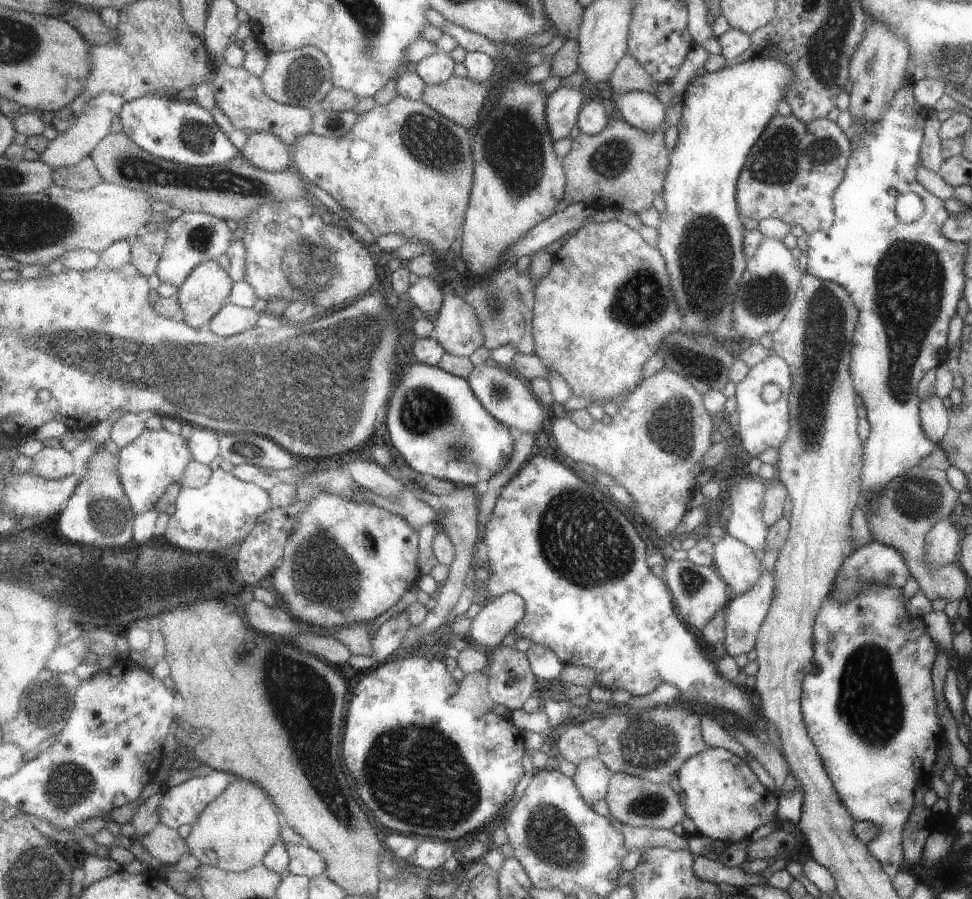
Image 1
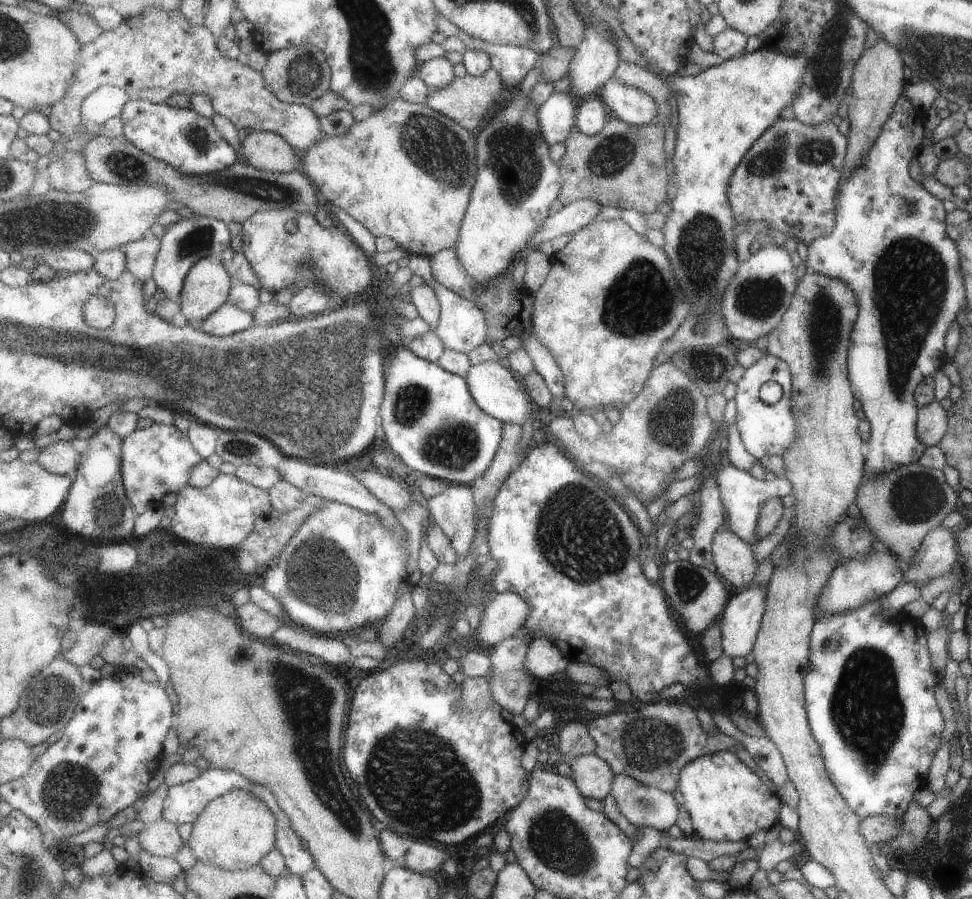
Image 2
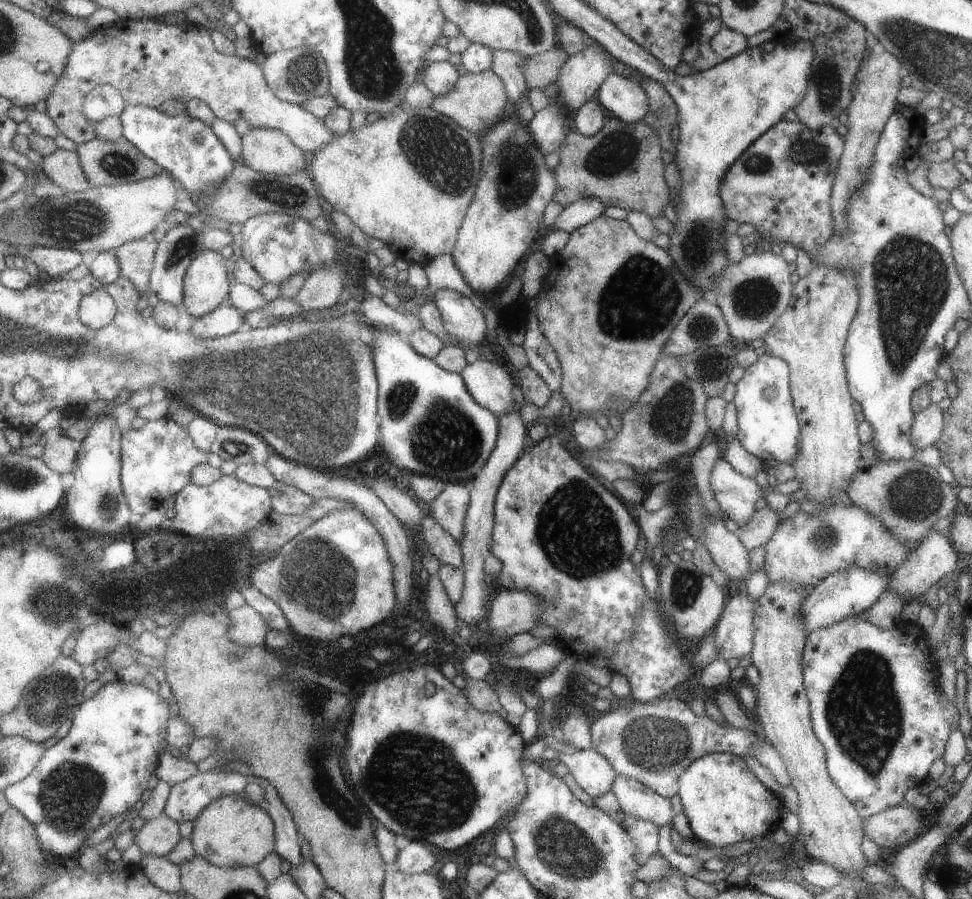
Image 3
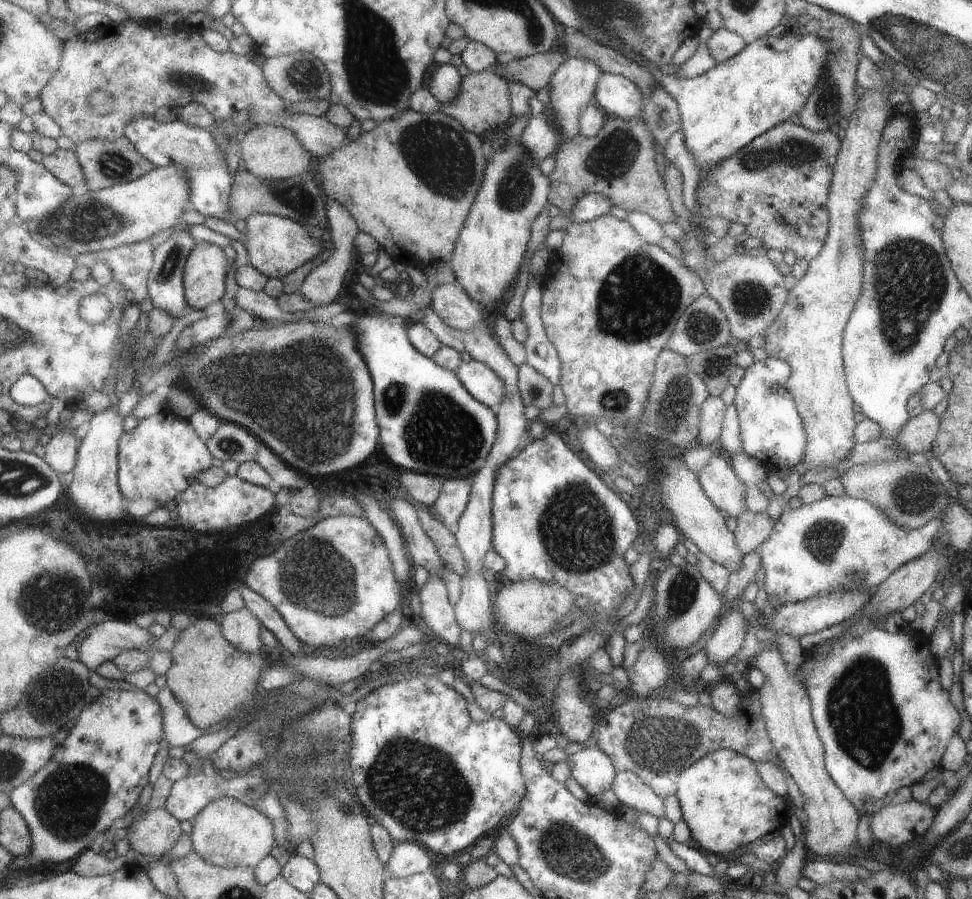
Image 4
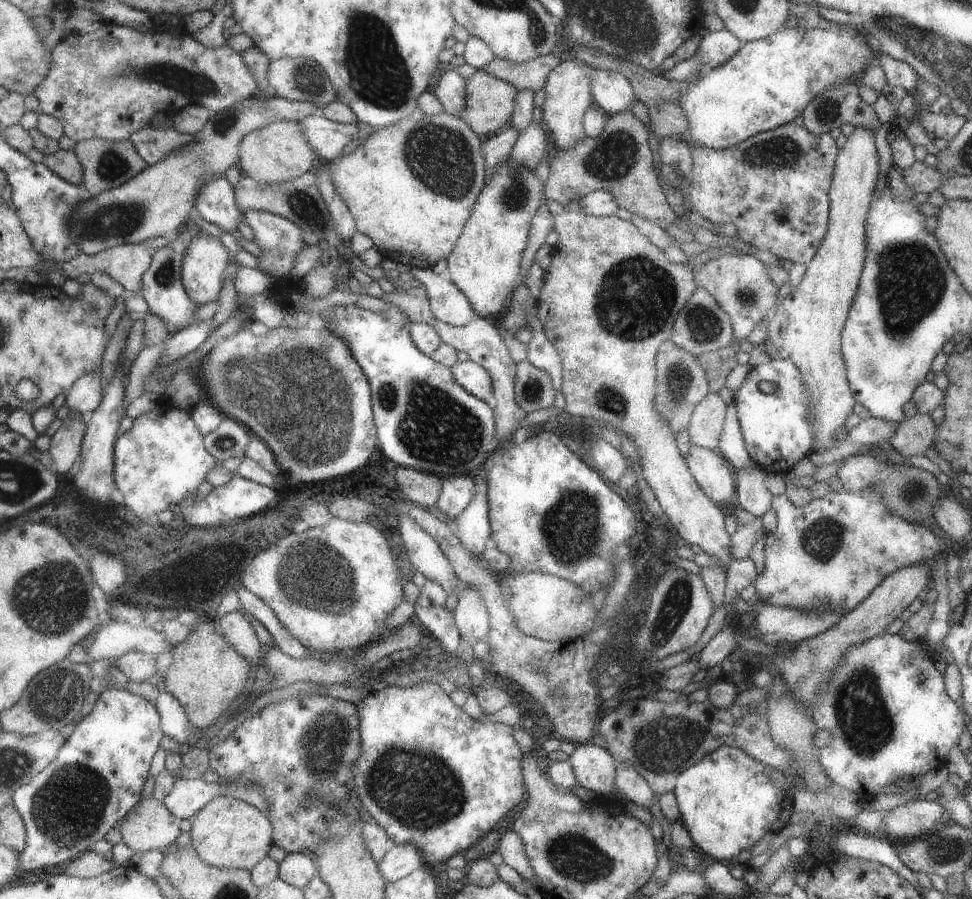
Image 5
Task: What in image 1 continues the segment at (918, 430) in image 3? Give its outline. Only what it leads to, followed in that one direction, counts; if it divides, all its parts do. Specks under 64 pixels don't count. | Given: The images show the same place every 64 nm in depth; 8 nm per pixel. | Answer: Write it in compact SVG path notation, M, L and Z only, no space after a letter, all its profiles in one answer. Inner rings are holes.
M934 393L920 399L919 424L931 442L938 442L947 431L948 410Z

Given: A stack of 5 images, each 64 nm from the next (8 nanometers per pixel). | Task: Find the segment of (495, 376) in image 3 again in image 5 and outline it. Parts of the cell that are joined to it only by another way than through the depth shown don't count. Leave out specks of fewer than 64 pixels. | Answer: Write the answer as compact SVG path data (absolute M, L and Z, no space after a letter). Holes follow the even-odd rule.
M468 359L462 362L456 362L455 366L452 366L455 380L465 390L470 391L472 395L483 401L492 402L493 399L493 382L491 382L490 376L482 366L479 366L478 362Z

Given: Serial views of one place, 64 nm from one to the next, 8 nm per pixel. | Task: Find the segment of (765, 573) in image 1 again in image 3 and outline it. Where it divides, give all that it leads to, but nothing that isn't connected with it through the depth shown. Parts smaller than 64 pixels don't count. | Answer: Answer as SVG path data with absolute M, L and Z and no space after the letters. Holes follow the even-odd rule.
M743 589L728 595L719 613L719 618L717 618L711 630L717 659L723 659L724 661L729 660L729 658L741 659L750 653L753 634L751 613L755 601Z

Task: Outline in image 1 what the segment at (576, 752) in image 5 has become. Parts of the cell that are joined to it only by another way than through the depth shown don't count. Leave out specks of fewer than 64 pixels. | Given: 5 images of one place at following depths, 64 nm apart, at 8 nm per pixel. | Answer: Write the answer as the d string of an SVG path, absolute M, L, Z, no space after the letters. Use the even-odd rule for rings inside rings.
M589 758L575 766L572 782L579 797L589 808L604 799L612 773L599 762L599 758Z

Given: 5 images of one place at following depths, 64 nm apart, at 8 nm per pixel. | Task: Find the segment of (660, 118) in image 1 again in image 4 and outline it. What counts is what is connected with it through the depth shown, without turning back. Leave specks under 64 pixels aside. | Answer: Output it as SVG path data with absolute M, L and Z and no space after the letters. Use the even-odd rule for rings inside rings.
M600 72L595 81L593 102L613 117L640 116L643 110L640 90L624 76Z

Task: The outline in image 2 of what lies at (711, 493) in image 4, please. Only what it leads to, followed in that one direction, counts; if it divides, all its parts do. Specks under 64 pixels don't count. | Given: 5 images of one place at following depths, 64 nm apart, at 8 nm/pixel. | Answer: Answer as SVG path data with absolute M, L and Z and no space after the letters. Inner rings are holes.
M725 465L718 471L712 473L717 485L720 501L724 508L725 526L729 526L729 531L737 535L743 542L751 546L757 542L756 538L756 520L760 505L768 498L782 497L783 494L791 490L790 482L787 479L775 476L774 480L758 480L751 477L747 471L733 468L731 465Z

